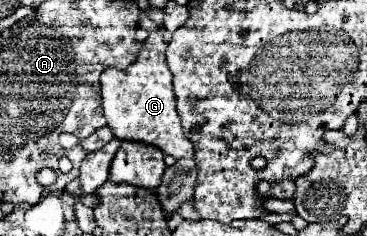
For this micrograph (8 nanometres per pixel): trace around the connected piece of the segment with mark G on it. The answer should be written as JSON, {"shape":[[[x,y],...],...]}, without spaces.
{"shape":[[[155,31],[143,43],[137,61],[129,67],[129,71],[119,71],[111,67],[101,75],[103,115],[113,135],[121,141],[149,143],[159,147],[165,155],[173,155],[175,159],[193,157],[193,145],[183,135],[181,121],[175,111],[175,93],[173,93],[171,73],[165,61],[165,49],[167,43]]]}

